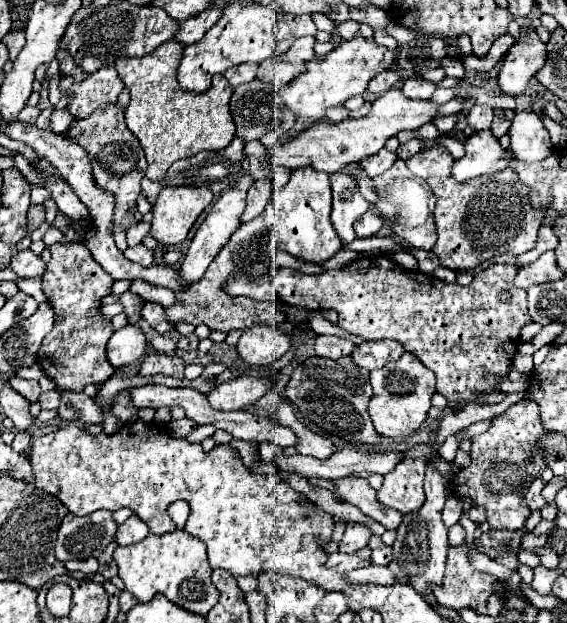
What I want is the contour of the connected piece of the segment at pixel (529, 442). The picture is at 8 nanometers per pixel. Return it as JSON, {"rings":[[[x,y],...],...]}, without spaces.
{"rings":[[[524,398],[500,416],[492,418],[490,428],[472,438],[472,464],[458,474],[454,474],[450,486],[454,494],[462,500],[472,500],[478,506],[486,508],[488,524],[502,530],[520,530],[530,518],[530,508],[526,504],[526,490],[536,478],[546,470],[544,450],[538,446],[540,436],[544,434],[544,424],[540,420],[540,408],[534,400]]]}

